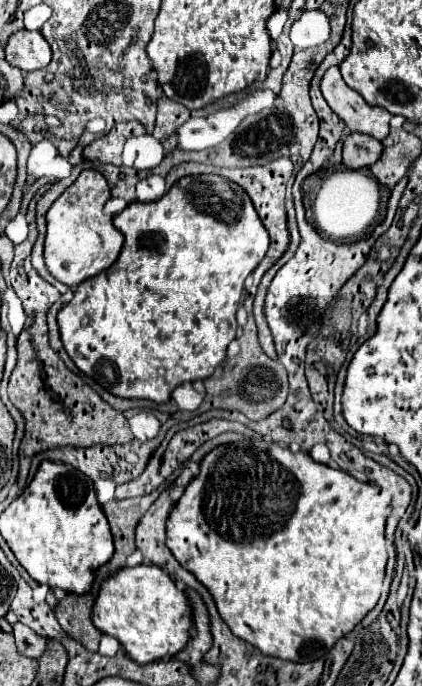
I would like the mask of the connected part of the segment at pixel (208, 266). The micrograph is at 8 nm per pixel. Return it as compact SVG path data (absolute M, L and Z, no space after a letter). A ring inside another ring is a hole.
M190 175L190 177L182 177L180 181L176 181L172 185L172 189L158 201L152 203L140 203L134 201L130 203L122 213L114 215L114 227L118 231L122 231L124 235L124 245L120 251L120 257L116 259L116 263L106 269L104 273L86 279L84 283L78 285L78 289L74 291L74 297L68 305L64 305L58 313L58 325L60 325L60 335L62 335L62 343L66 353L70 355L70 359L74 361L74 365L86 373L88 377L92 377L98 385L102 385L108 393L122 397L122 399L150 399L156 403L166 403L170 399L170 393L186 383L186 381L204 381L214 373L214 367L218 367L224 357L226 357L226 347L228 343L236 337L236 309L238 303L242 299L242 291L244 291L244 281L246 277L258 267L258 263L264 259L270 239L268 239L268 231L264 229L248 193L228 181L226 177L220 175Z

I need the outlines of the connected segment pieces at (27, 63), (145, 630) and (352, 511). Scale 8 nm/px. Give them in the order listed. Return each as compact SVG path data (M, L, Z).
M18 31L6 45L6 61L22 71L44 69L52 59L48 41L38 31Z
M136 565L120 569L102 583L94 603L92 623L102 633L120 639L130 659L146 665L166 655L172 657L186 647L194 615L186 593L176 589L176 583L164 569L156 565Z
M264 439L256 441L238 441L230 445L222 445L212 449L204 461L200 463L200 473L190 481L186 487L184 495L176 503L176 509L172 509L166 525L166 545L170 547L172 555L176 561L194 573L198 581L202 581L208 591L214 595L216 607L230 627L234 635L238 635L244 641L250 641L256 649L260 649L264 655L288 659L288 661L314 661L330 651L334 643L350 633L366 615L372 611L382 595L382 585L384 585L384 573L386 573L386 561L388 561L388 551L386 551L386 499L384 493L370 483L362 483L354 479L352 475L332 469L328 465L316 463L308 453L296 451L292 453L288 447L280 447L278 443L268 443Z

